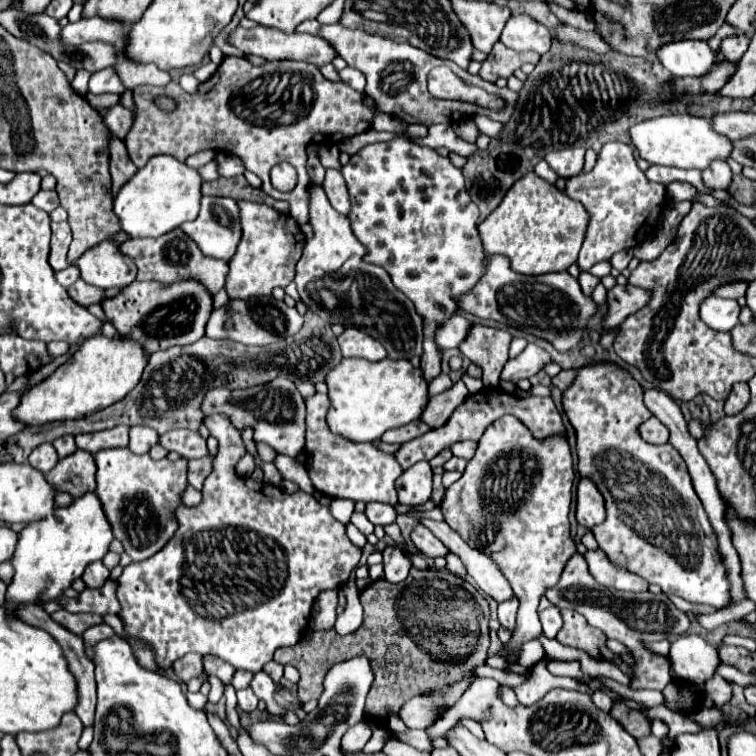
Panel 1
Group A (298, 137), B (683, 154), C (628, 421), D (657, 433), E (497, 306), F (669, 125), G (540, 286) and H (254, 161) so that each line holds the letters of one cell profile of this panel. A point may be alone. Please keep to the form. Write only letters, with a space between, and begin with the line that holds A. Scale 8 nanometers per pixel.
A H
B F
C
D
E G

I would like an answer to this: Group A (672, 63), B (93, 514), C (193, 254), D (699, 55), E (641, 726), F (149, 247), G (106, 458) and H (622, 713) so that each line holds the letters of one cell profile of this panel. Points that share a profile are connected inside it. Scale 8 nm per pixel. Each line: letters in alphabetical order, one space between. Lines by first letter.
A D
B
C F
E H
G

